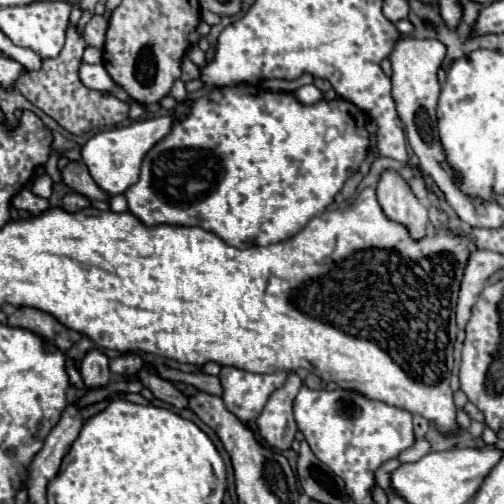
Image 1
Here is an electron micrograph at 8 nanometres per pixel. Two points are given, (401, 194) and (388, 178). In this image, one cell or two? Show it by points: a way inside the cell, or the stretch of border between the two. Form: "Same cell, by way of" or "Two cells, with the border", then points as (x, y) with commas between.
Same cell, by way of (391, 188)

